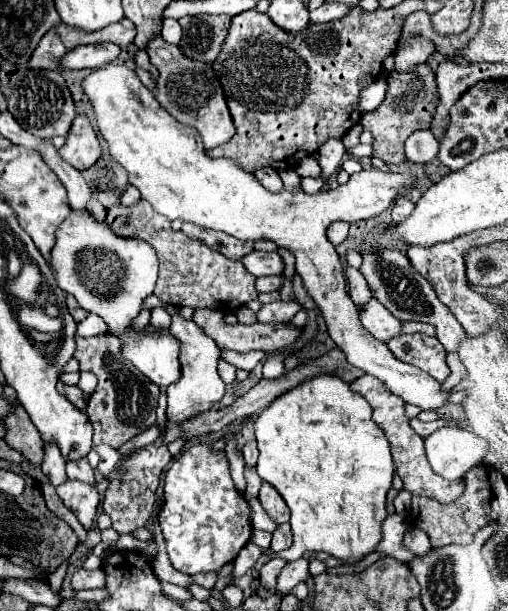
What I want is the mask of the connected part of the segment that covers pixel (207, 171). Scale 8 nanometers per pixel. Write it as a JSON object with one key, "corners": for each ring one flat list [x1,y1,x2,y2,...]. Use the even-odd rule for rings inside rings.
{"corners":[[107,64,105,68,91,72,85,78,83,88,93,102,99,130,101,130,101,136,109,144,111,156,129,172,129,182,141,192,141,196,153,206,153,210,157,214,165,216,171,222,175,222,175,220,191,222,191,224,207,228,207,230,225,232,225,234,235,236,239,240,257,242,257,240,265,238,265,240,275,242,279,248,287,248,295,256,295,272,301,276,305,290,315,300,315,304,319,306,319,310,327,322,329,336,333,338,333,342,339,346,339,350,347,356,347,360,353,366,361,368,363,372,367,372,371,376,377,376,379,380,383,380,383,384,387,388,391,388,403,400,407,400,409,404,415,404,423,410,437,410,447,404,449,392,441,392,441,386,427,372,423,372,411,364,399,362,395,356,391,356,391,352,387,350,387,346,383,342,379,342,379,340,371,338,371,334,367,334,367,330,359,322,359,314,351,306,351,298,345,290,345,276,343,276,343,264,339,260,339,254,335,252,335,248,331,246,331,242,327,240,327,234,325,234,325,230,331,222,347,221,352,223,381,214,383,210,387,210,391,206,391,202,399,194,409,192,409,188,413,186,413,178,403,176,403,174,383,172,383,170,361,170,359,174,353,174,347,184,337,186,335,190,331,188,331,190,321,190,317,194,307,194,301,188,299,174,295,170,287,170,287,172,281,172,283,190,269,192,267,188,261,186,261,182,255,178,255,174,243,170,237,160,209,158,205,154,201,134,193,126,185,126,181,122,177,122,171,114,167,114,167,110,163,110,159,106,159,102,155,100,155,94,143,86,143,82,135,74,135,70,121,66,121,64]]}

